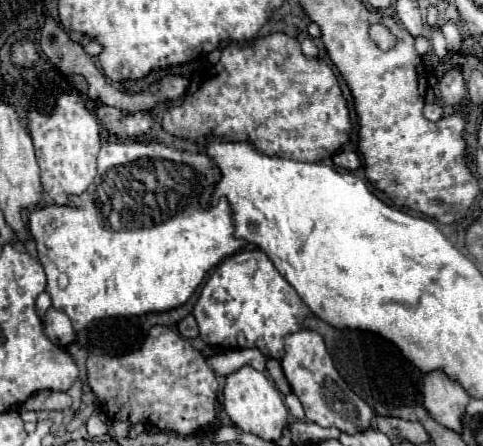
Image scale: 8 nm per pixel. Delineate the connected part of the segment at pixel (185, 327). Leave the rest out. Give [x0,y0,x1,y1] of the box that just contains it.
[178,315,198,339]

